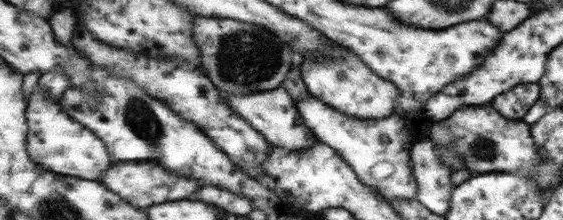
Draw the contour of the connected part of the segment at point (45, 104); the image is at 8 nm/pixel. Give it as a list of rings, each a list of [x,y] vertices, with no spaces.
[[[37,86],[31,95],[27,111],[30,135],[27,137],[27,149],[35,162],[48,171],[69,176],[101,181],[114,161],[103,138],[98,139],[86,125],[82,125],[63,109],[62,102],[51,97],[44,87]]]

